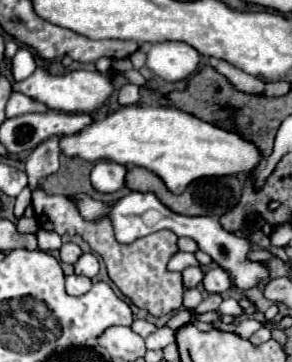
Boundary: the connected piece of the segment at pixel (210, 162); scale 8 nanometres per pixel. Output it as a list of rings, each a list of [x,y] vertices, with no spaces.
[[[137,105],[132,108],[120,108],[110,116],[94,120],[90,126],[86,126],[82,132],[74,136],[62,136],[60,148],[66,156],[78,156],[82,160],[98,162],[98,160],[112,160],[124,166],[142,166],[154,174],[158,174],[164,184],[174,192],[182,194],[190,182],[198,178],[208,176],[250,176],[256,172],[256,168],[266,164],[264,154],[254,146],[254,142],[246,142],[246,138],[238,138],[232,130],[222,130],[220,126],[210,126],[210,122],[202,122],[200,118],[194,118],[192,114],[186,114],[184,110],[172,106],[161,105]]]

